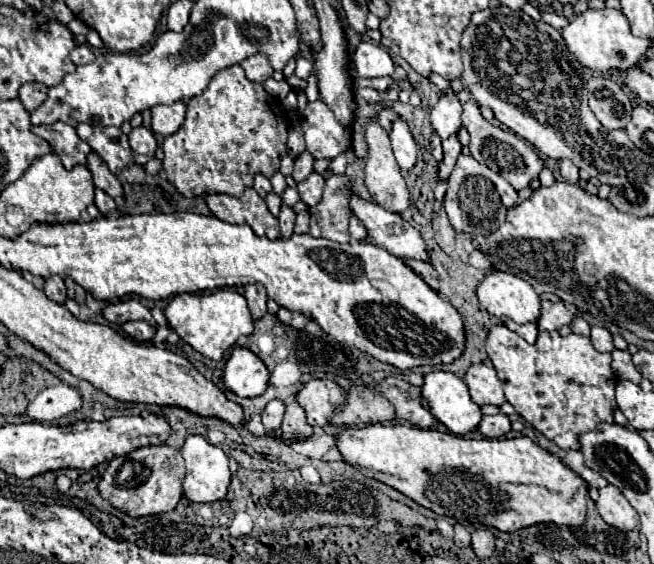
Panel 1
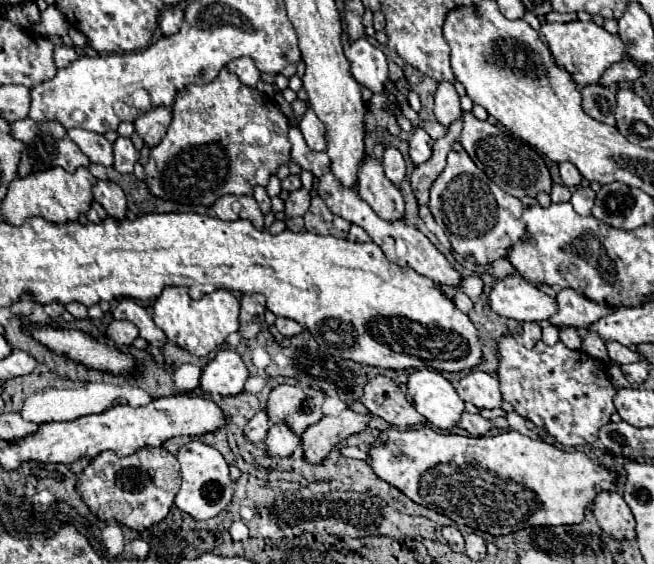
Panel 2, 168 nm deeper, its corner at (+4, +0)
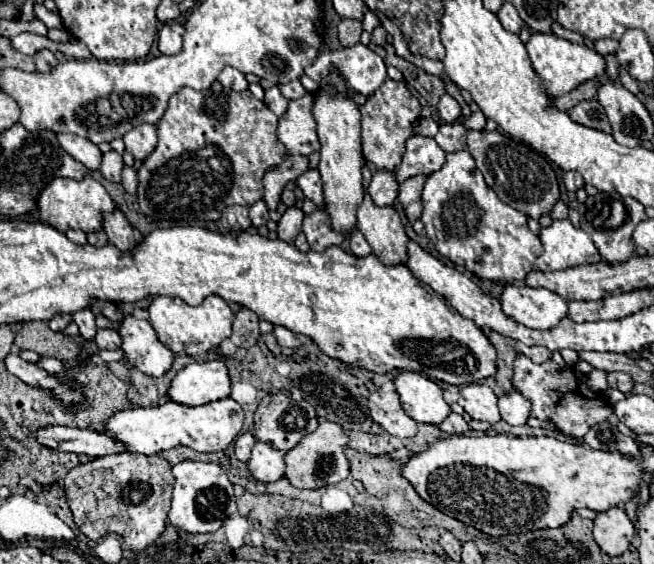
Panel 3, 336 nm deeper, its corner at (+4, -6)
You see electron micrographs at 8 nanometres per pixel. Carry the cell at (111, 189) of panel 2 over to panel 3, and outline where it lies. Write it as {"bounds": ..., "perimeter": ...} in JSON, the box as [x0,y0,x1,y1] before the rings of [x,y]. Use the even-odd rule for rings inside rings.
{"bounds":[103,208,137,254],"perimeter":[[[115,208],[115,212],[111,212],[111,214],[105,214],[103,230],[109,238],[109,244],[113,244],[115,248],[119,248],[125,254],[131,254],[131,250],[137,246],[133,228],[119,208]]]}

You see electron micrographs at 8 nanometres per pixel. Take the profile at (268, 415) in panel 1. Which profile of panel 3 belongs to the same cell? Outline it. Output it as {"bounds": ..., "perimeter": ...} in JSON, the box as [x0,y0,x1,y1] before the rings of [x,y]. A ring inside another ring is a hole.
{"bounds":[235,432,255,462],"perimeter":[[[251,432],[241,434],[241,436],[235,440],[235,458],[241,460],[241,462],[247,462],[253,444],[255,444],[255,438],[253,438]]]}

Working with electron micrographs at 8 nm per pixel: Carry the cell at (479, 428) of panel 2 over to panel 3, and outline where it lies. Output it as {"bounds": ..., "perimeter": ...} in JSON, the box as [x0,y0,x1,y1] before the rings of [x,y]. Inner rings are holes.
{"bounds":[439,412,469,434],"perimeter":[[[451,412],[451,414],[445,418],[445,422],[439,424],[439,430],[447,432],[447,434],[465,434],[465,432],[469,430],[469,426],[467,426],[467,422],[463,420],[461,414]]]}

